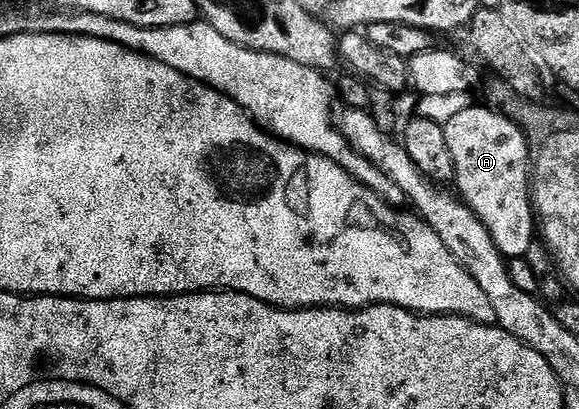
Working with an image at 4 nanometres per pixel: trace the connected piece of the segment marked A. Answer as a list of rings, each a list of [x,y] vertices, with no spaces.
[[[470,104],[466,110],[459,111],[451,120],[444,122],[447,148],[455,164],[456,193],[471,212],[486,226],[495,247],[506,259],[523,258],[527,248],[535,241],[535,211],[531,193],[531,161],[529,144],[521,127],[507,116],[485,104]]]

